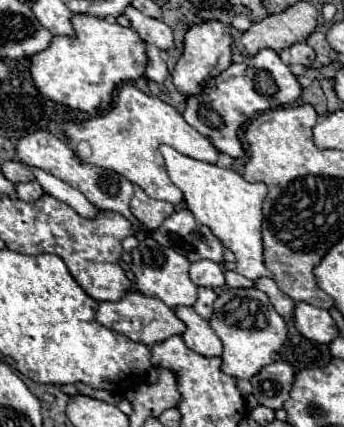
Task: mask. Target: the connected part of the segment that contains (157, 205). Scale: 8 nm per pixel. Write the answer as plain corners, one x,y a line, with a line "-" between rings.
135,186
135,194
131,198
131,212
143,226
153,232
153,228
157,228
157,224
161,224
165,216
171,216
175,212
175,206
163,200
149,198
139,186

